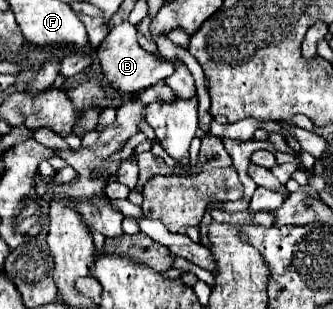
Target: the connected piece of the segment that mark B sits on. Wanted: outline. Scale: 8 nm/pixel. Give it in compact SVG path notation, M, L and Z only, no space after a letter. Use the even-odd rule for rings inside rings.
M122 22L108 32L104 42L98 46L98 60L108 86L120 94L138 94L172 74L172 62L166 62L140 48L136 40L136 26L130 22Z

